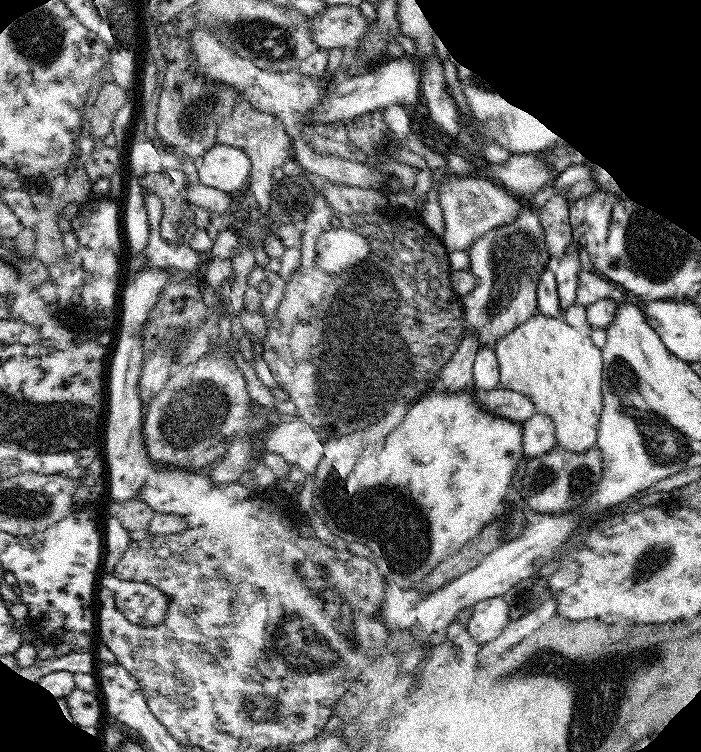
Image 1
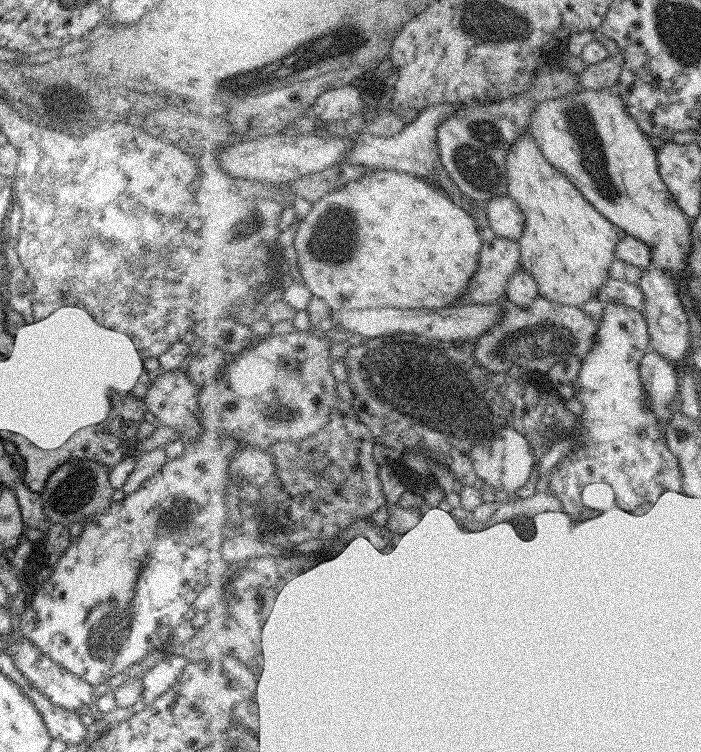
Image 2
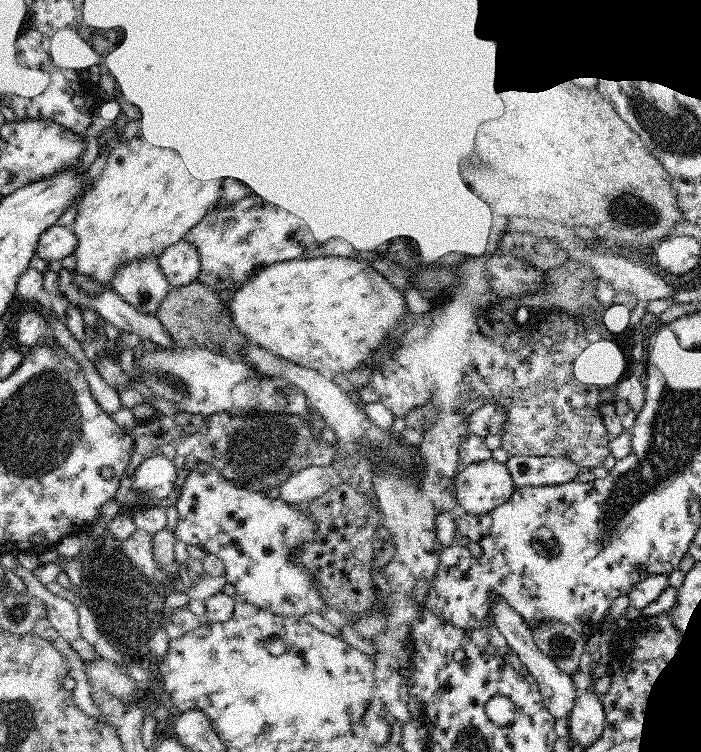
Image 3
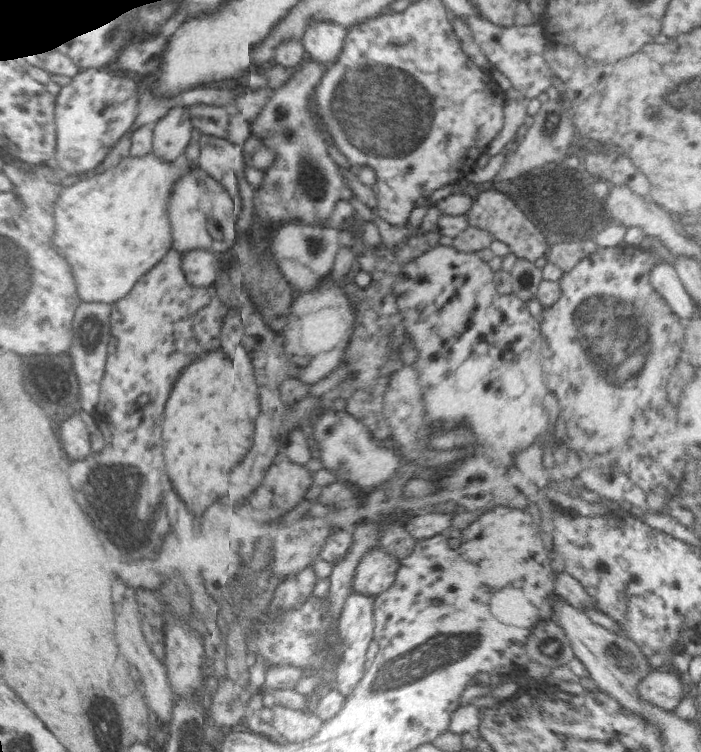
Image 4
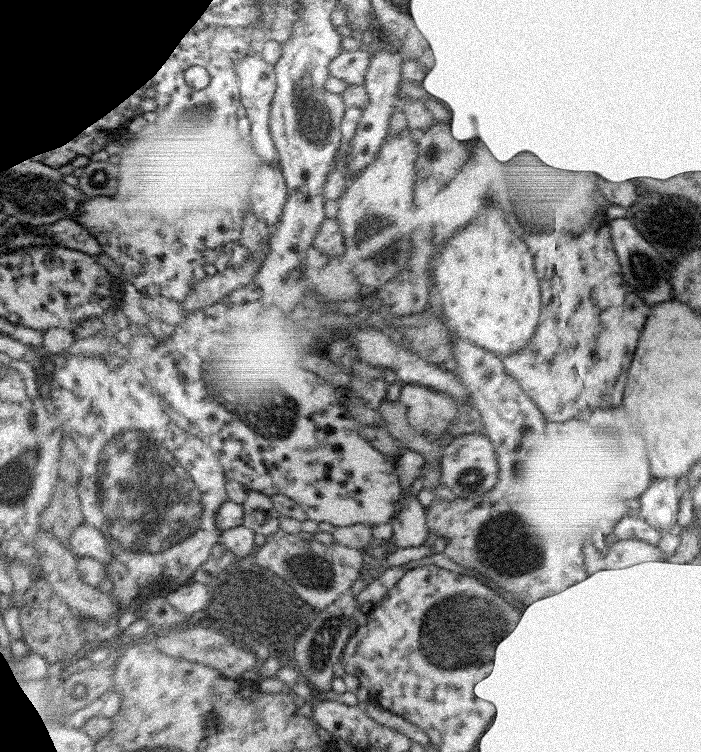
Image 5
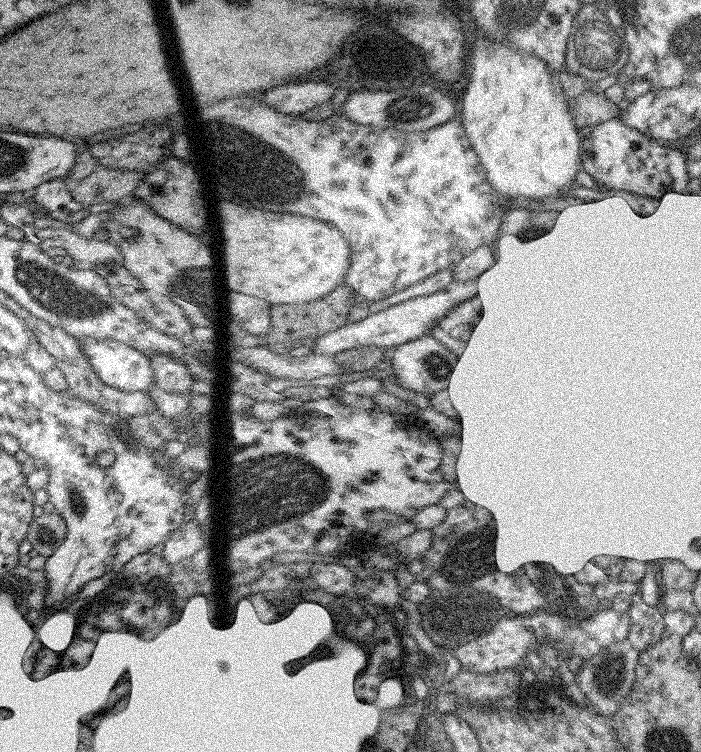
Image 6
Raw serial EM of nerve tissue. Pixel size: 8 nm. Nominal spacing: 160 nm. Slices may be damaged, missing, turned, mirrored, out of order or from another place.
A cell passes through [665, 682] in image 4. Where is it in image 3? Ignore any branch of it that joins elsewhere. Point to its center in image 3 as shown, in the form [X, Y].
[587, 721]

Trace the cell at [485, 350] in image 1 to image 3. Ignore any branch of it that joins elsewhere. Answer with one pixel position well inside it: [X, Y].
[138, 281]

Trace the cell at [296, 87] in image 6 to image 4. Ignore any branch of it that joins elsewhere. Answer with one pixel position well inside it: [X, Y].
[75, 436]

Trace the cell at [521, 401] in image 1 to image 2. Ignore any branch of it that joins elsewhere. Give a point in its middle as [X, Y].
[499, 261]

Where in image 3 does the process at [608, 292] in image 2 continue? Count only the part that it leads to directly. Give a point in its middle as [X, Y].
[110, 308]

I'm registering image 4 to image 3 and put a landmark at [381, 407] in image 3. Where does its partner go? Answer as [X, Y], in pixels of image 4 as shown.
[296, 460]

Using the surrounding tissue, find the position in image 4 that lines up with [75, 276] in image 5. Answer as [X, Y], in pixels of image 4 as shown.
[610, 568]

